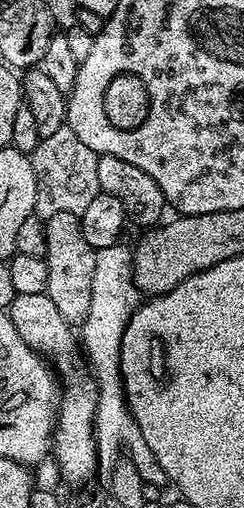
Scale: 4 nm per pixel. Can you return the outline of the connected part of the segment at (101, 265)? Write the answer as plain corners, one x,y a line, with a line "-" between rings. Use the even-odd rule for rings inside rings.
121,243
96,250
89,314
80,326
80,345
83,354
84,351
86,353
84,359
87,366
88,363
90,365
89,374
96,390
94,427
97,462
101,468
110,469
119,460
120,449
125,448
125,454
134,463
139,477
144,482
158,484
162,489
169,484
168,477
128,409
124,376
121,373
122,335
142,303
142,294
133,281
131,248
126,245

